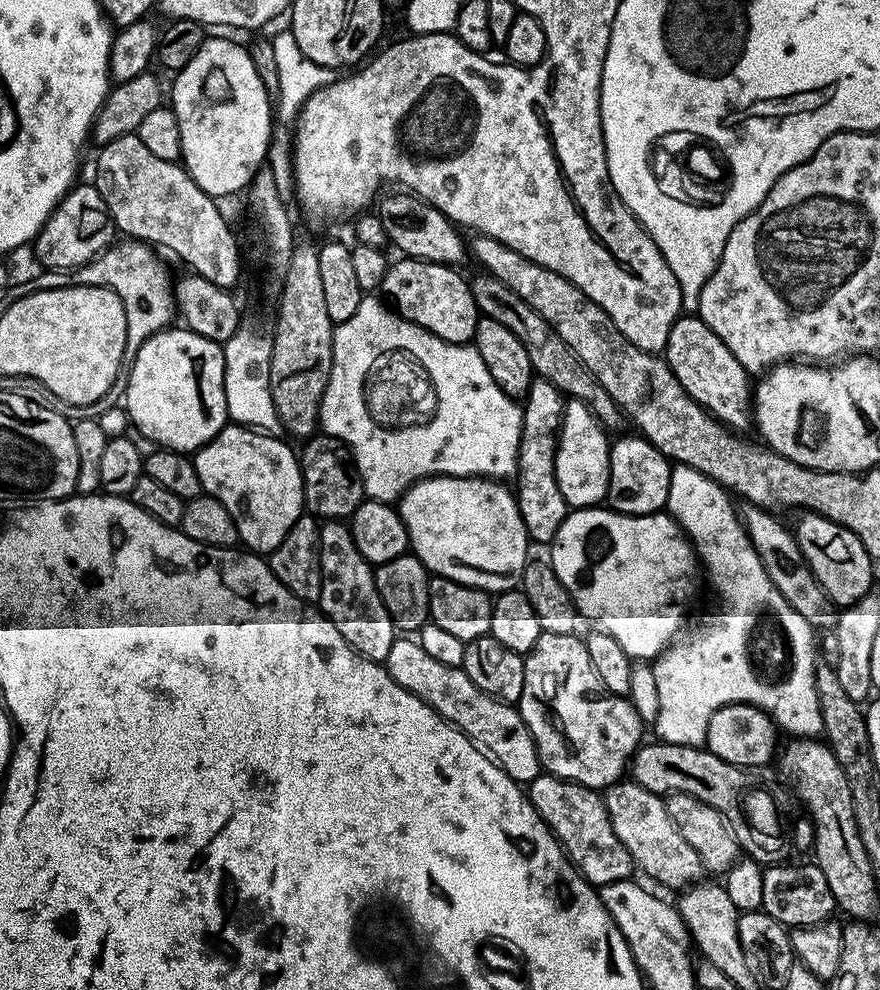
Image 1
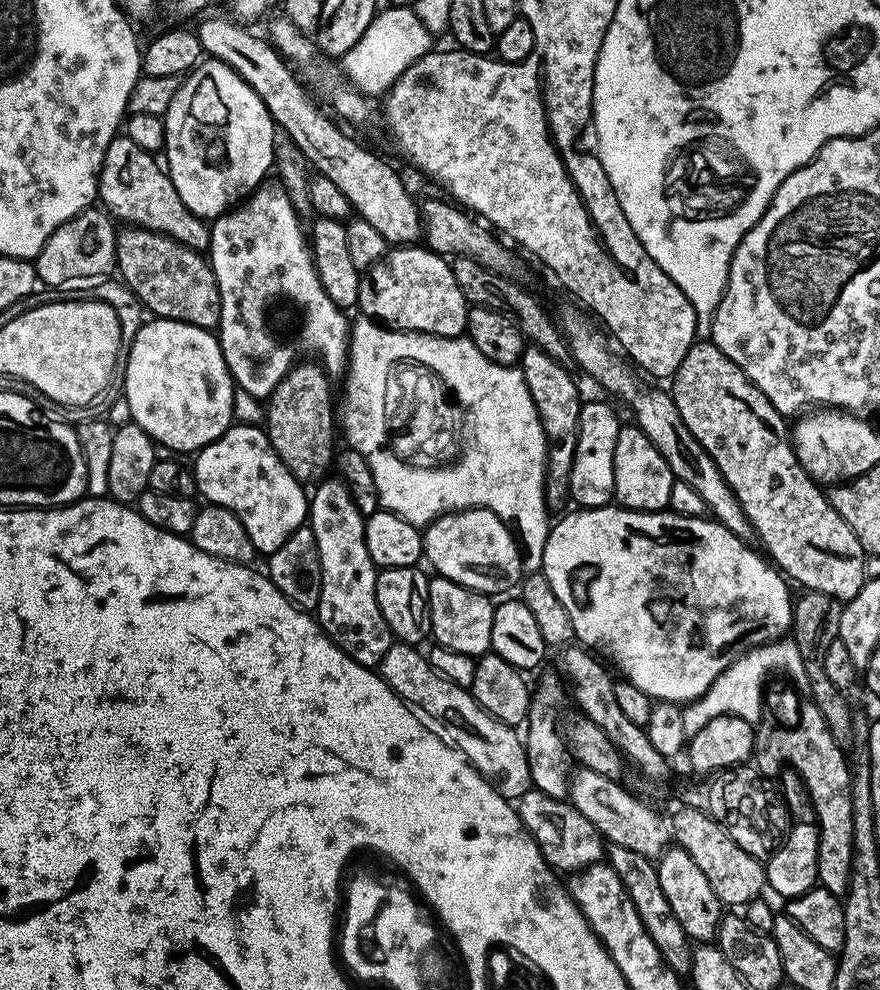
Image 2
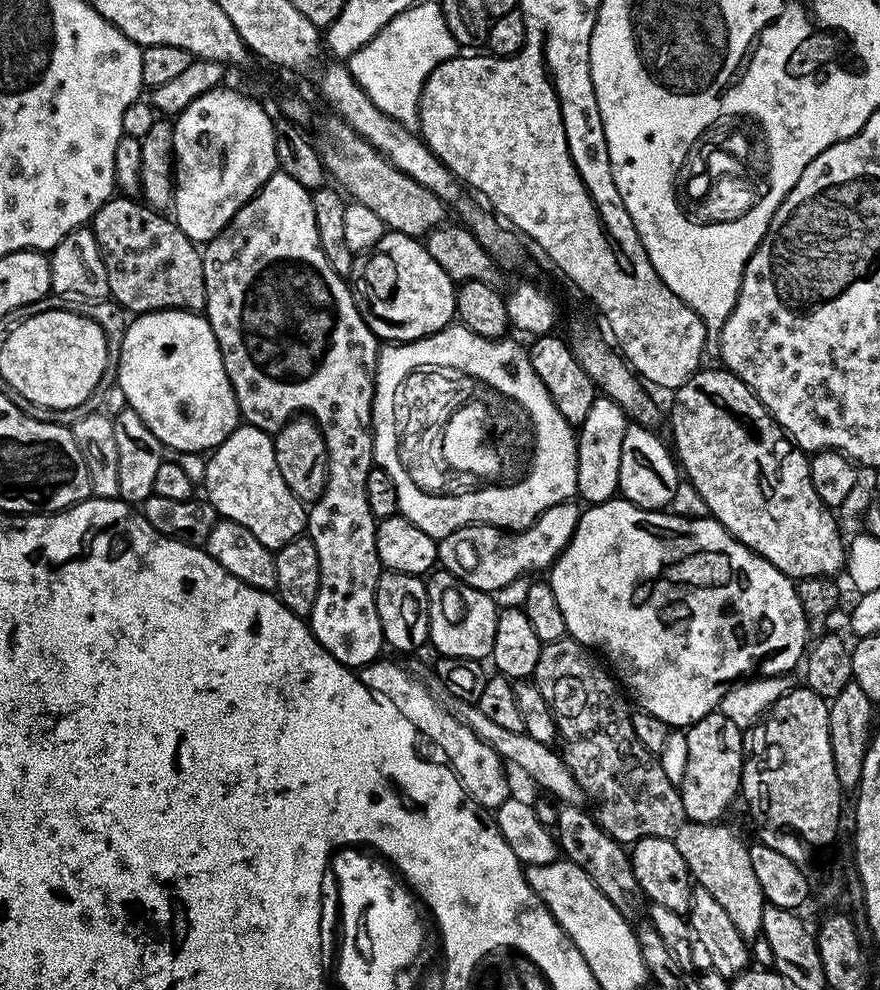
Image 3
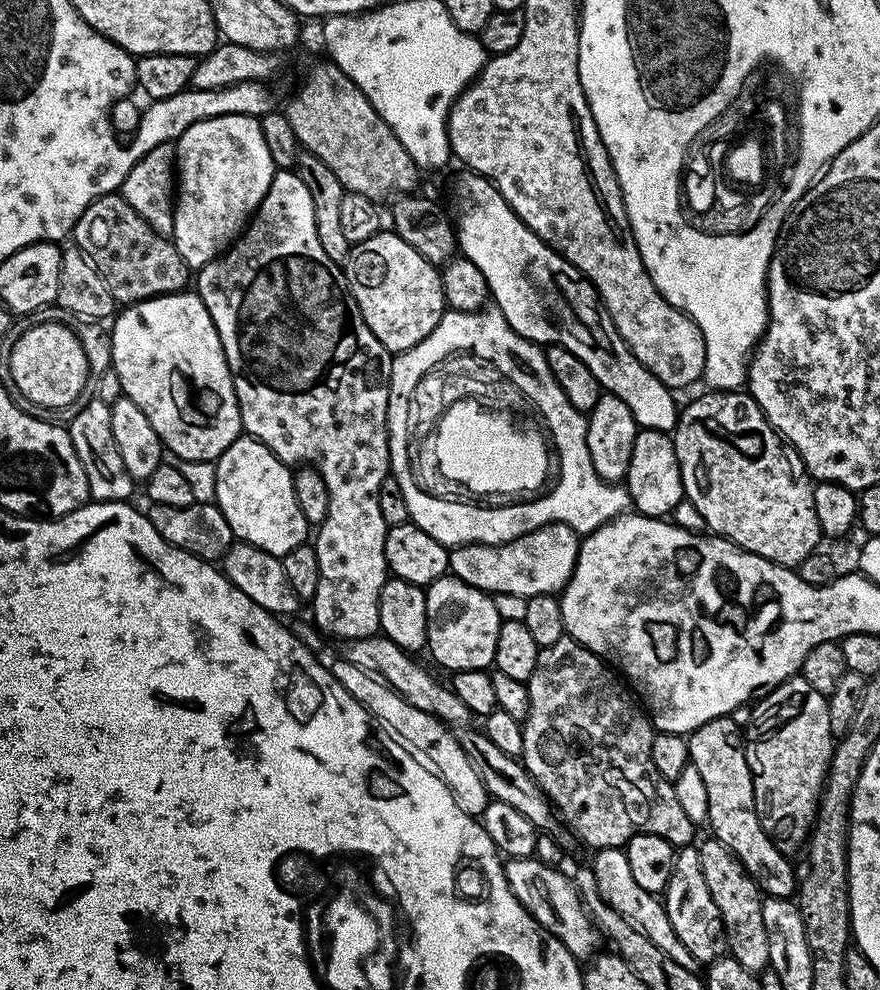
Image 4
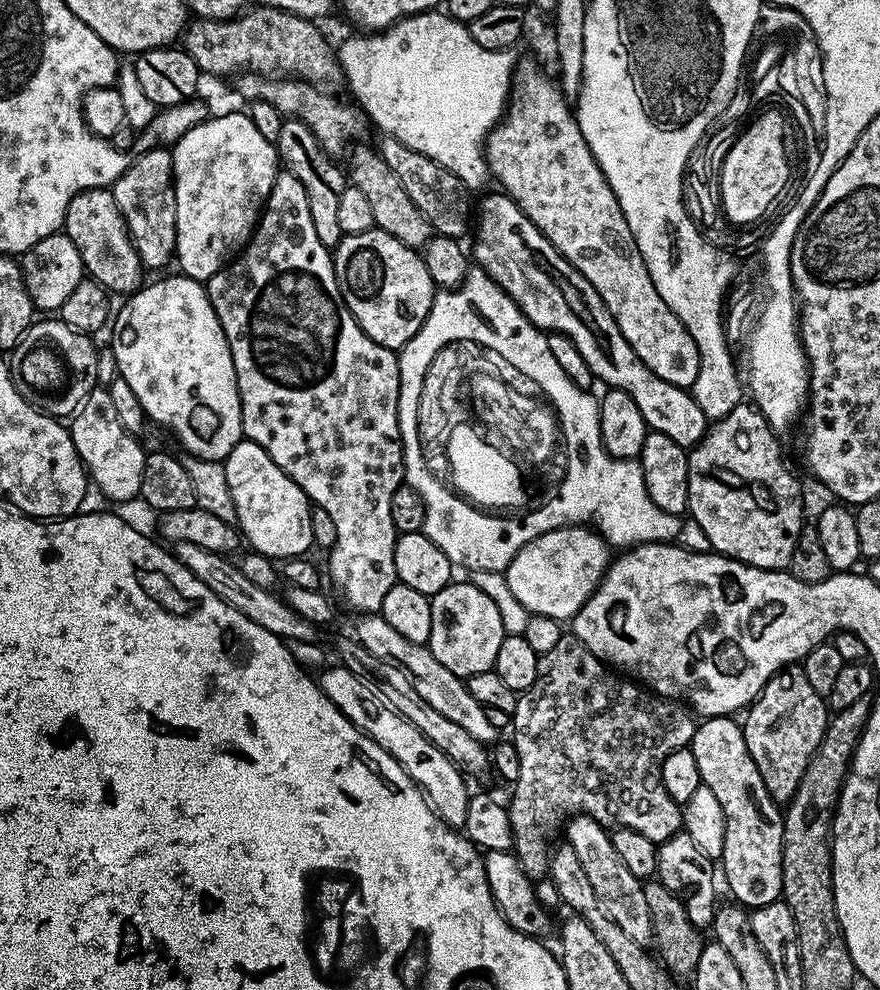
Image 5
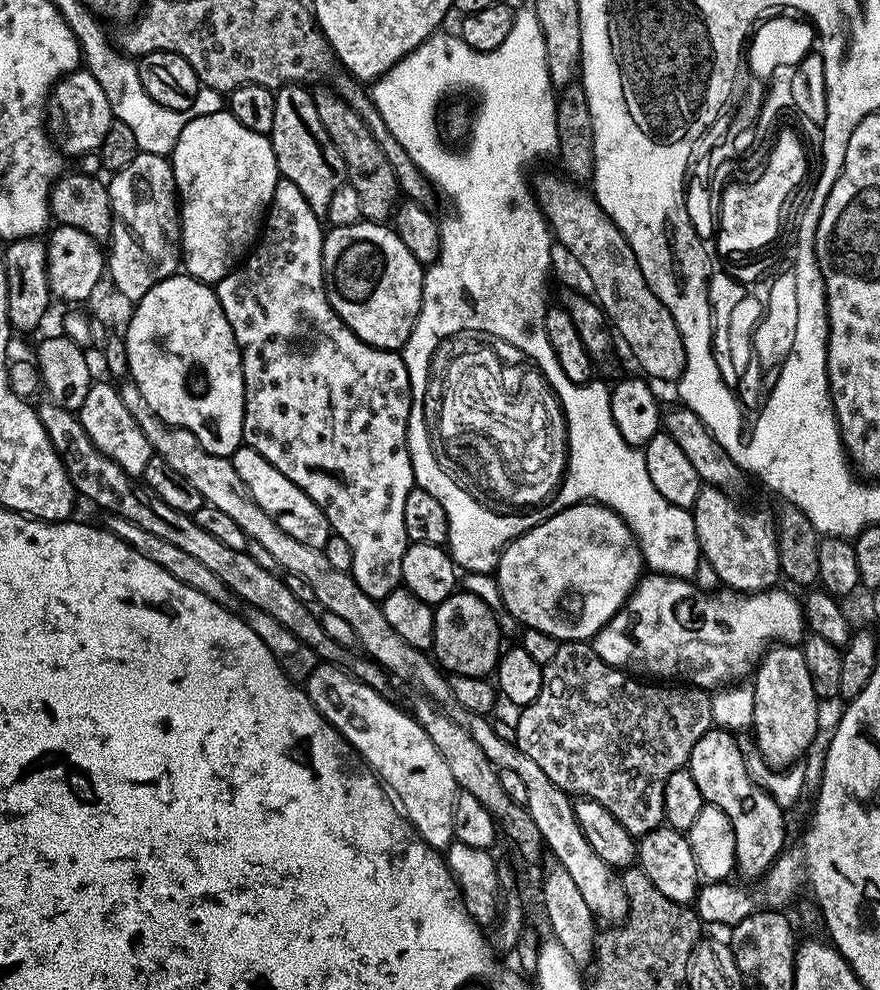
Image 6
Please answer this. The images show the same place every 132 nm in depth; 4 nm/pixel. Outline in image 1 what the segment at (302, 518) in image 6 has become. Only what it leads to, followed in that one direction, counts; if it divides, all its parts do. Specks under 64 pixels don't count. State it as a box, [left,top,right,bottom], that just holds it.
[194,422,305,554]

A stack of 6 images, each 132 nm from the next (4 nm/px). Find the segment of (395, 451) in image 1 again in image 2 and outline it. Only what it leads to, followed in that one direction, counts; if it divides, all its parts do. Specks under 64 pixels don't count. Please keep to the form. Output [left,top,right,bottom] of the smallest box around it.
[338,318,550,571]

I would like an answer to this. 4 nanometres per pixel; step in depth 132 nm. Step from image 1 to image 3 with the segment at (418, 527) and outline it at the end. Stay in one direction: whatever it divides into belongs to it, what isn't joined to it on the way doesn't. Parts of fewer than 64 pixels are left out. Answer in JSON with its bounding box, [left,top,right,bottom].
[438,524,557,594]

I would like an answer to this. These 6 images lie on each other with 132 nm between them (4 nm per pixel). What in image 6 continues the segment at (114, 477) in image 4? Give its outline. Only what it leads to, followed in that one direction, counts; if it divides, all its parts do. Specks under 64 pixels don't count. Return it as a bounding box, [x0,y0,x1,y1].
[78,382,154,478]

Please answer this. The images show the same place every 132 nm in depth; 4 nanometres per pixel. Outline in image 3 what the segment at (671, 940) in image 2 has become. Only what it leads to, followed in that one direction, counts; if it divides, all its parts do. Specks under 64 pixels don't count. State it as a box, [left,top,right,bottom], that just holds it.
[554,804,646,922]

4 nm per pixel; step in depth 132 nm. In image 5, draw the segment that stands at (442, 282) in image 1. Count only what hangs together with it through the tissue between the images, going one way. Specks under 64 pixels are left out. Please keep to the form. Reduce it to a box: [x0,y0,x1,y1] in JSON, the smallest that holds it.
[332,227,437,350]

